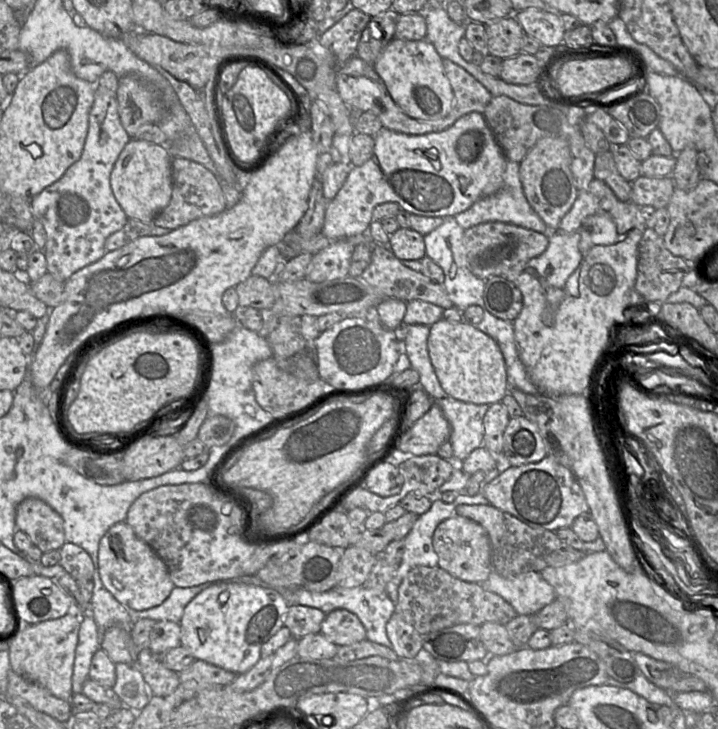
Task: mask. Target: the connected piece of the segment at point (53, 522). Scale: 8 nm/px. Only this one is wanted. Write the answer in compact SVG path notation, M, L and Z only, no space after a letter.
M28 497L17 506L15 523L42 552L60 549L66 542L62 517L39 498Z

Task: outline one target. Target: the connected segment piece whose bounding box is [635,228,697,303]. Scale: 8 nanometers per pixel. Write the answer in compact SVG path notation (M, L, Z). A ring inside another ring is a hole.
M646 228L638 245L637 277L635 289L647 301L664 303L682 286L684 275L697 264L673 255L664 244L663 237L653 228Z

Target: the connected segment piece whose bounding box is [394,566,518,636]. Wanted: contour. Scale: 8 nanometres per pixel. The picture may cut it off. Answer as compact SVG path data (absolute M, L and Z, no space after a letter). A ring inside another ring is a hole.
M416 566L408 572L398 588L394 613L413 626L421 636L431 632L431 622L435 617L451 619L454 625L481 626L487 622L506 625L518 615L499 595L484 590L479 583L455 578L438 566Z

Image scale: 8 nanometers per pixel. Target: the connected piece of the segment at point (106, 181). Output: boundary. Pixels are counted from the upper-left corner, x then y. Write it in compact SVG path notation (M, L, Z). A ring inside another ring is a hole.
M95 85L94 102L89 112L88 131L80 159L67 169L62 178L30 199L32 214L43 224L47 235L43 250L47 272L56 280L66 282L78 270L98 261L106 252L106 239L126 224L128 217L114 197L110 175L120 153L131 139L120 122L116 94L101 91Z

